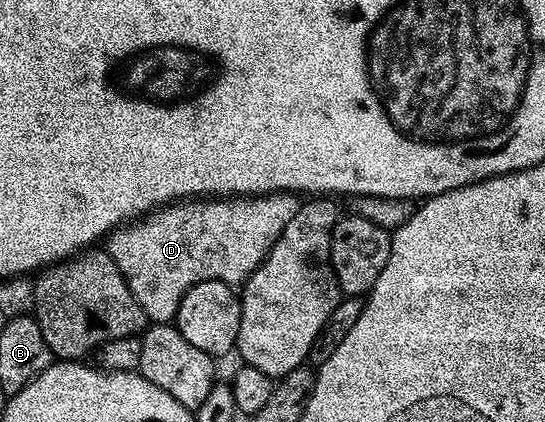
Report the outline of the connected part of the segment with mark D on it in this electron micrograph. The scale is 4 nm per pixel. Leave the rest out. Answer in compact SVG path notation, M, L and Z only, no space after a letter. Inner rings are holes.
M294 193L247 195L242 199L184 199L178 203L164 205L163 208L156 209L154 213L149 213L140 220L132 221L116 229L114 233L106 238L105 251L113 259L113 263L117 263L121 275L129 283L129 291L133 291L133 295L137 299L139 306L143 308L143 314L146 315L148 322L171 323L174 322L175 313L179 309L179 300L193 287L197 287L197 283L224 281L226 285L232 287L242 286L243 282L250 277L252 271L267 258L269 251L273 247L273 243L277 243L281 231L285 231L285 226L289 224L289 219L293 219L293 215L297 215L300 204L300 198Z

